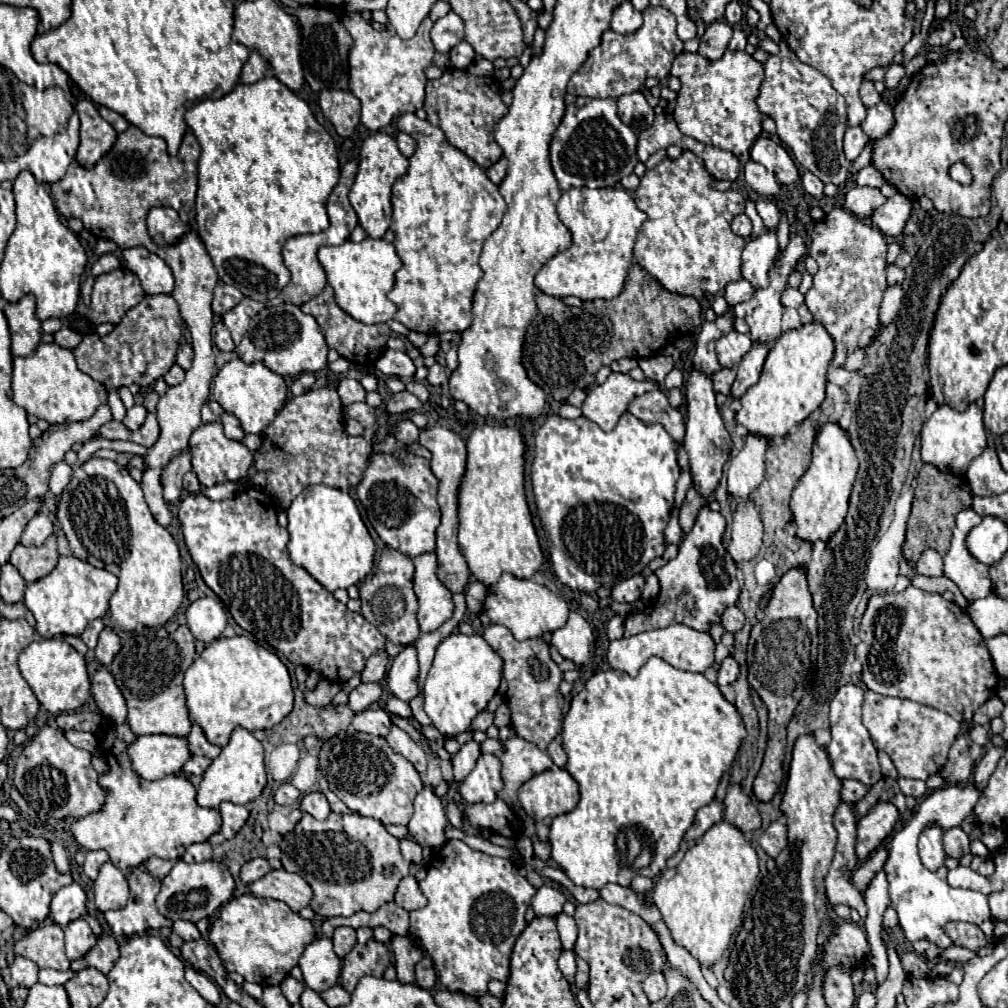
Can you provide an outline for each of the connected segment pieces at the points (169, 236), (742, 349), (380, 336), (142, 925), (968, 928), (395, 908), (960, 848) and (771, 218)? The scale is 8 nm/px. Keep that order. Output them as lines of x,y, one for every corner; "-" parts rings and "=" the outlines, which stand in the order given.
154,207
148,213
148,233
156,245
174,245
188,231
188,225
180,221
172,207
=
730,331
728,335
716,341
716,353
718,353
720,365
734,369
742,361
742,357
750,351
750,347
752,347
752,339
748,335
=
326,285
320,295
316,295
314,299
310,299
308,303
304,303
302,311
308,313
308,315
312,315
318,321
318,325
322,329
322,335
326,337
326,343
332,349
336,349
344,359
348,359
348,361
352,361
356,365
362,365
362,367
374,363
382,355
382,351
386,349
386,341
388,341
388,337
392,333
386,323
364,325
364,323
352,319
348,313
344,313
338,307
338,303
334,301
334,289
330,285
=
142,863
132,869
128,883
130,899
126,907
104,913
113,935
134,935
144,931
158,931
162,927
172,927
172,921
156,909
160,877
154,877
=
950,921
946,923
944,931
948,933
948,937
952,939
954,945
958,947
966,947
966,949
972,949
972,951
978,951
980,947
986,947
986,945
994,945
996,939
992,937
986,937
978,925
972,925
972,923
962,923
962,921
=
390,901
388,905
382,905
374,913
360,911
360,913
354,913
352,917
326,919
322,923
320,933
326,935
326,937
332,937
334,929
340,927
340,925
346,925
346,927
352,927
352,929
358,929
358,927
370,927
370,929
386,927
392,935
406,935
408,933
408,911
404,911
400,905
=
960,827
948,829
944,833
944,851
946,851
948,857
960,859
962,855
968,853
968,845
970,845
970,839
968,839
968,835
=
758,199
756,209
758,209
758,215
762,217
766,229
776,229
776,225
778,225
778,207
770,199

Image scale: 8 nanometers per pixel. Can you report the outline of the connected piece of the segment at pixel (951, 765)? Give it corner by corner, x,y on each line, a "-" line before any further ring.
960,733
956,737
954,745
950,747
948,763
940,771
942,779
952,785
960,785
960,783
968,781
972,775
972,765
976,765
976,761
982,757
982,753
984,753
982,747
972,743
968,739
968,733

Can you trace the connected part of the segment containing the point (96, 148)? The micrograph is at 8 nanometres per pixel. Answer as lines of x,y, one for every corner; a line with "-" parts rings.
90,99
78,101
76,111
80,115
80,147
76,161
80,167
92,169
112,145
116,145
118,133
100,117
98,107

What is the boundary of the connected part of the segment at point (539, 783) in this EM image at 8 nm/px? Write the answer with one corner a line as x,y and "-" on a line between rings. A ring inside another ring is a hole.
552,767
526,781
518,789
518,799
534,821
552,819
578,805
578,783
566,769

